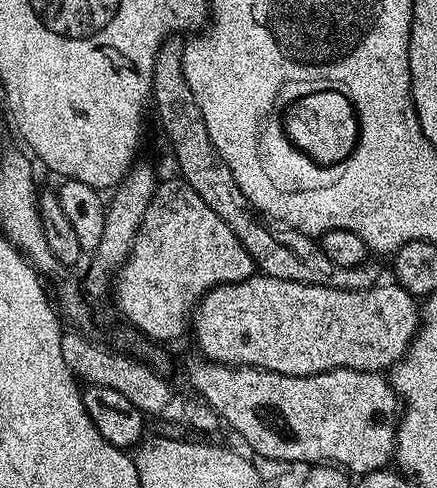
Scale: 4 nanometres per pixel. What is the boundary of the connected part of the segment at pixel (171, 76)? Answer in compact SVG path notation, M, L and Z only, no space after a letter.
M168 38L161 44L154 58L150 93L151 103L153 105L156 103L160 124L168 135L168 144L176 155L176 168L180 171L177 172L179 179L189 184L198 194L198 198L202 198L202 202L206 202L206 206L210 206L210 210L214 210L214 214L218 214L218 218L222 218L222 222L226 222L226 226L234 230L238 242L242 242L242 246L250 254L253 265L263 275L286 282L351 292L361 292L381 283L382 276L375 259L369 258L365 264L358 266L334 266L334 262L326 258L326 254L313 237L301 232L292 232L289 240L279 240L267 228L269 225L254 211L246 194L242 194L238 182L234 182L234 174L230 174L230 166L226 166L222 154L218 154L206 130L202 110L194 98L194 92L190 90L190 84L186 82L184 45L185 41L180 38Z

